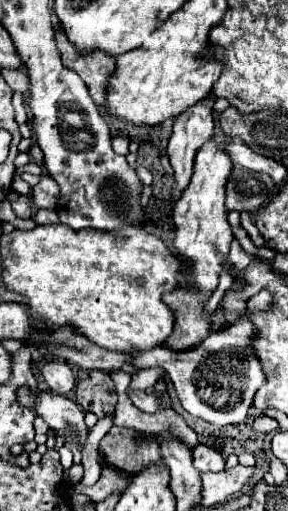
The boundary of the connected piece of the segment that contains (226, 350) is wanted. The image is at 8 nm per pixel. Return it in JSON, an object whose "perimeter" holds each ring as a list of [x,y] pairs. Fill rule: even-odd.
{"perimeter":[[[243,316],[235,324],[227,324],[223,330],[211,332],[197,348],[187,352],[171,352],[167,346],[157,346],[145,352],[131,350],[129,364],[135,368],[161,366],[175,384],[181,406],[191,416],[215,426],[239,424],[247,418],[247,410],[257,388],[265,384],[265,372],[251,352],[253,330],[255,328],[251,328],[249,318]]]}

